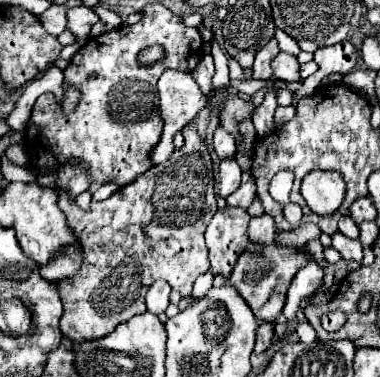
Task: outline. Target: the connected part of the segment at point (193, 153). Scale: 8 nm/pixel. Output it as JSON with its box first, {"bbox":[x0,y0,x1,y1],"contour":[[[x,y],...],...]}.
{"bbox":[36,126,216,344],"contour":[[[186,126],[182,134],[186,140],[182,150],[176,150],[166,164],[150,168],[110,198],[92,202],[88,212],[58,188],[56,172],[36,176],[40,186],[56,190],[58,206],[84,248],[80,270],[56,282],[64,304],[60,330],[74,344],[98,340],[132,316],[144,314],[146,292],[156,280],[166,280],[180,296],[190,296],[194,280],[208,272],[204,230],[216,212],[212,158],[192,126]]]}

